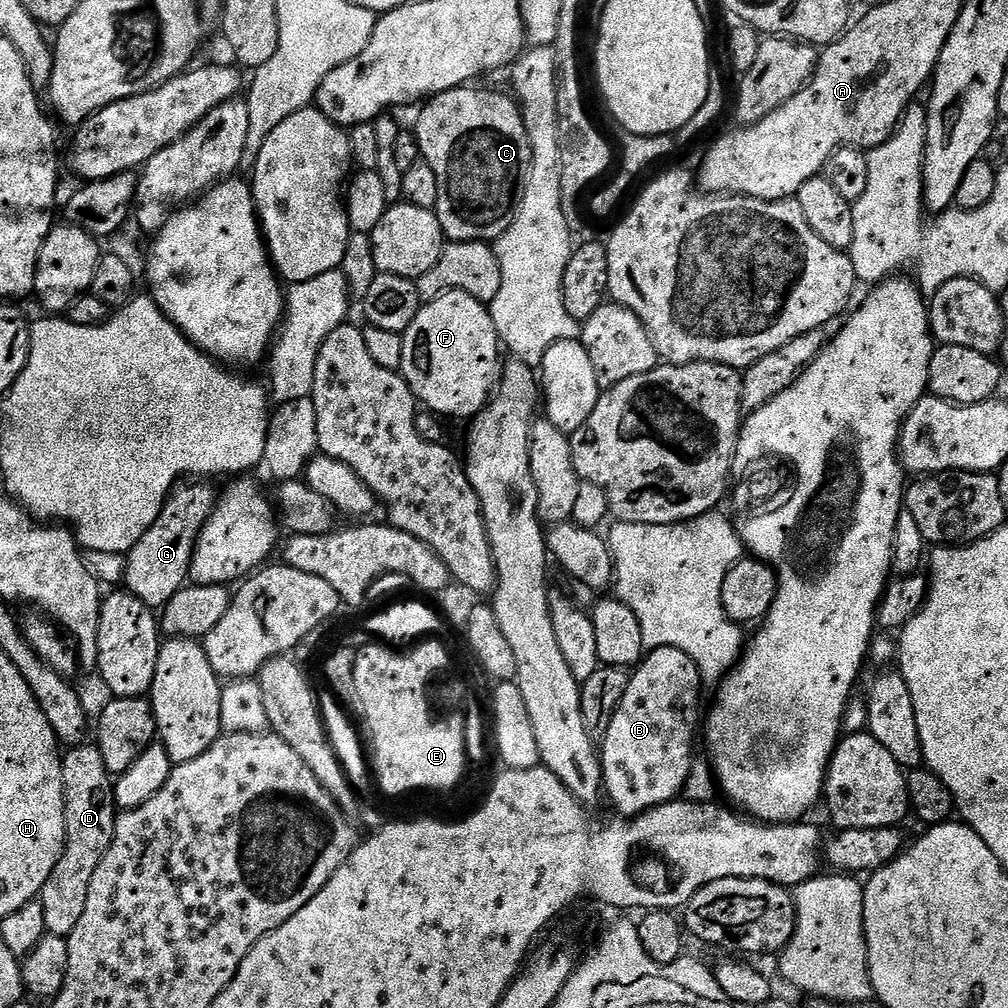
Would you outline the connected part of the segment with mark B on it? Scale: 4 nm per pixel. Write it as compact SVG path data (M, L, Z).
M654 648L645 655L644 659L636 665L634 671L628 677L628 685L626 686L626 694L621 698L619 704L616 705L616 712L612 715L610 726L605 730L602 737L602 751L599 753L600 767L604 769L604 787L603 791L612 799L612 804L617 808L619 815L624 818L633 816L641 816L643 812L650 811L651 808L657 808L663 804L668 804L671 800L677 799L685 791L688 778L694 771L692 765L692 747L696 744L696 723L701 723L702 712L700 716L700 687L702 681L698 666L689 656L682 650L677 648Z

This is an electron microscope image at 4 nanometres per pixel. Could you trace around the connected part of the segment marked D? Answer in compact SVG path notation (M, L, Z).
M85 742L69 747L62 756L62 782L64 783L64 813L66 814L66 842L58 858L58 866L46 878L38 897L42 915L46 917L49 936L68 937L78 926L86 910L86 894L94 882L98 862L110 850L114 838L118 809L114 795L114 777L106 770L102 754L95 743Z

